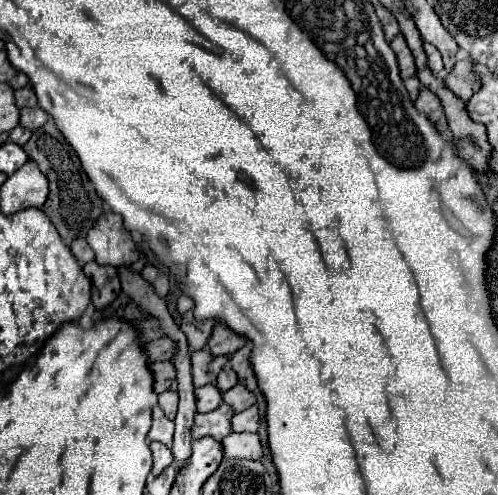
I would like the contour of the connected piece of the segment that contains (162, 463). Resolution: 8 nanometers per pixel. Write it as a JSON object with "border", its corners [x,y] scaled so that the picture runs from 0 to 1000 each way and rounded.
{"border":[[[303,893],[303,913],[307,913],[307,958],[323,958],[339,937],[347,937],[347,917],[335,901],[319,897],[319,893]]]}

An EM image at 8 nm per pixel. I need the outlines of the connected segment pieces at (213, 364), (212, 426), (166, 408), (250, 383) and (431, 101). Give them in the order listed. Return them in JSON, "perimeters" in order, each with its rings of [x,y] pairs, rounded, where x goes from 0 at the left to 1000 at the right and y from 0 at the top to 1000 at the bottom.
{"perimeters":[[[[400,707],[400,711],[384,711],[384,735],[388,735],[388,780],[412,780],[412,776],[428,776],[432,760],[444,752],[448,735],[456,731],[456,723],[424,723],[416,707]]],[[[444,816],[436,828],[420,832],[420,836],[396,836],[392,853],[384,861],[384,881],[388,889],[424,881],[432,889],[448,889],[448,881],[456,881],[464,873],[464,844],[468,832],[464,824],[456,824],[456,816]]],[[[331,788],[319,796],[319,820],[323,828],[335,836],[339,848],[351,848],[351,836],[355,836],[355,792],[347,788]]],[[[492,695],[484,707],[476,707],[476,711],[460,723],[460,735],[464,735],[464,743],[476,752],[476,764],[484,768],[484,776],[492,776],[492,784],[496,784],[500,792],[516,792],[512,756],[504,752],[504,735],[500,735],[500,711],[504,711],[504,695]]],[[[845,178],[845,190],[837,198],[837,218],[849,222],[849,230],[865,234],[865,242],[873,246],[873,255],[898,275],[902,267],[902,255],[898,255],[898,234],[894,234],[894,222],[890,222],[890,210],[886,202],[857,178]]]]}

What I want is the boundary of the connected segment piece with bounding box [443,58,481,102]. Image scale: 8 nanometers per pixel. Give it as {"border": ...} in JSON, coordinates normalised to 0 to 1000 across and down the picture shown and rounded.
{"border":[[[946,117],[918,125],[910,145],[898,149],[890,162],[898,178],[906,178],[930,206],[938,206],[966,178],[966,162],[962,162],[962,149],[950,141]]]}

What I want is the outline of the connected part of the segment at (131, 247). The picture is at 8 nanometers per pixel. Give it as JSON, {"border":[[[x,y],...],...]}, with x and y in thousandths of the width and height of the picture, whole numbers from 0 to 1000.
{"border":[[[211,428],[191,448],[191,461],[175,473],[175,489],[191,509],[191,529],[203,537],[243,541],[279,525],[263,473],[251,465],[247,444],[227,428]]]}

